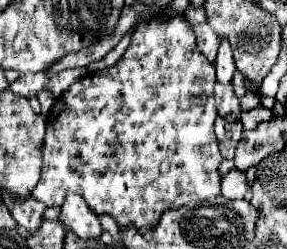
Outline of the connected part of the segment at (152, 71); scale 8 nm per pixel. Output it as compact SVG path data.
M175 16L169 22L159 22L159 20L149 20L137 24L133 30L133 38L121 60L105 70L91 72L83 78L79 78L75 84L69 86L67 92L63 92L49 116L47 116L47 132L43 138L41 146L41 158L43 158L43 168L41 168L41 178L31 192L31 196L47 206L63 206L63 200L67 192L75 192L85 198L85 202L91 206L91 210L97 216L111 216L121 228L139 228L139 232L147 232L155 228L159 222L159 216L163 216L165 210L169 208L181 208L187 206L191 200L211 200L221 194L221 178L219 178L219 164L221 164L221 152L219 152L219 140L213 132L213 122L217 118L215 112L215 102L213 102L213 86L215 86L215 66L207 62L207 58L197 50L195 46L195 34L191 24L183 16Z

